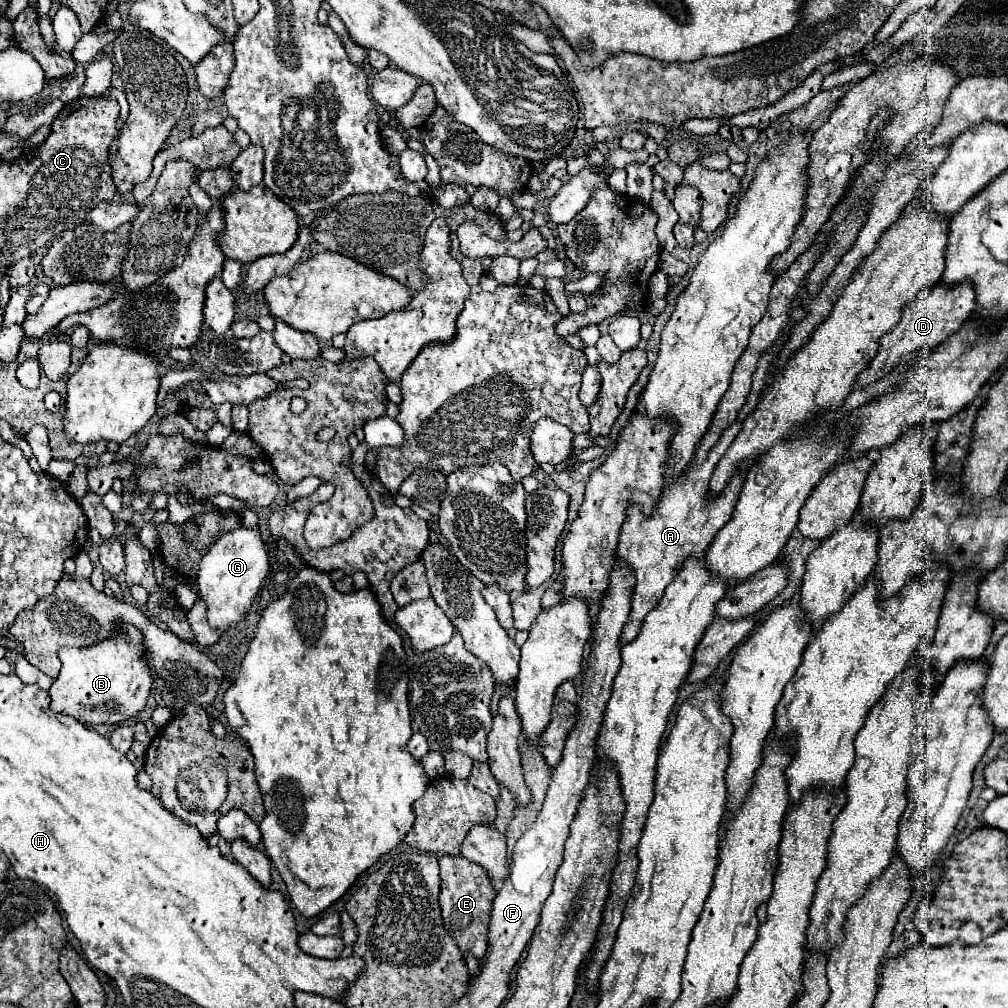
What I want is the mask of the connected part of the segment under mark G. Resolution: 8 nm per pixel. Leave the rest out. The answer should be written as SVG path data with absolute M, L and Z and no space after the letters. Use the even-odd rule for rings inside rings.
M238 527L224 533L202 557L198 571L198 589L200 597L208 605L208 623L210 627L226 633L238 621L242 621L256 597L264 577L268 575L268 553L264 549L260 531L256 527Z

